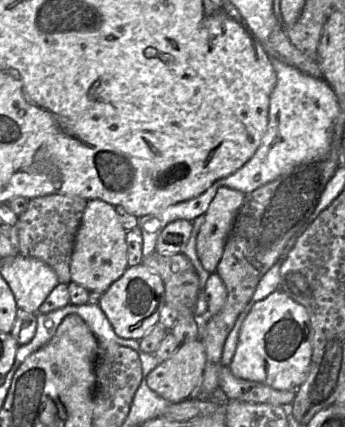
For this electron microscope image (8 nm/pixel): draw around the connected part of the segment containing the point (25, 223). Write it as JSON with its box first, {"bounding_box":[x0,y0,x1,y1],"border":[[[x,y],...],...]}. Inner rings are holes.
{"bounding_box":[18,194,87,284],"border":[[[50,194],[30,199],[27,209],[18,215],[19,254],[46,263],[54,270],[61,284],[71,282],[70,262],[87,202],[79,196]]]}

